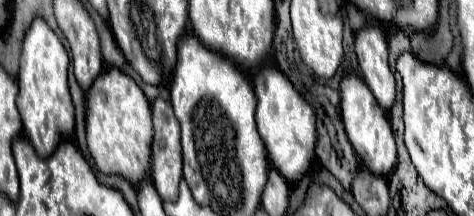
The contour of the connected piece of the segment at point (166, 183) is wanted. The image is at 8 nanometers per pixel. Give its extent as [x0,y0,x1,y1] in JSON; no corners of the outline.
[151,98,183,200]

